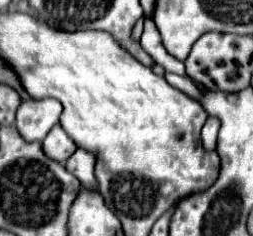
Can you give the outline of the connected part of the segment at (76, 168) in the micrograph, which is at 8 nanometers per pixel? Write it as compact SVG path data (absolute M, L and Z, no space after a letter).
M77 149L65 163L65 169L71 171L75 177L79 177L79 181L83 183L83 187L87 189L97 189L97 181L93 175L93 165L95 165L95 157L89 155L83 149Z

